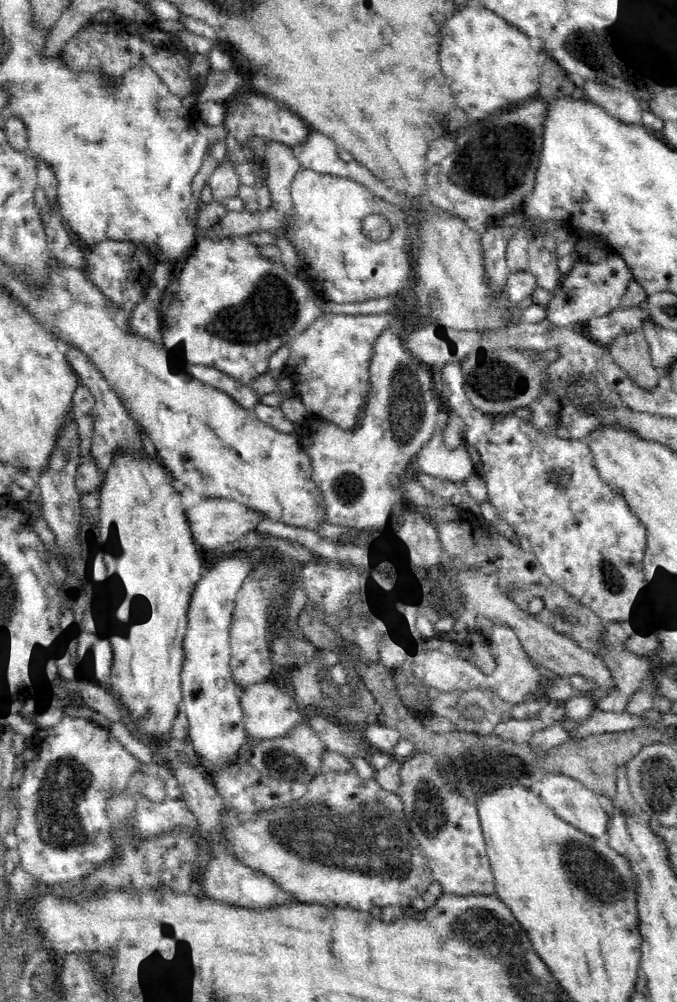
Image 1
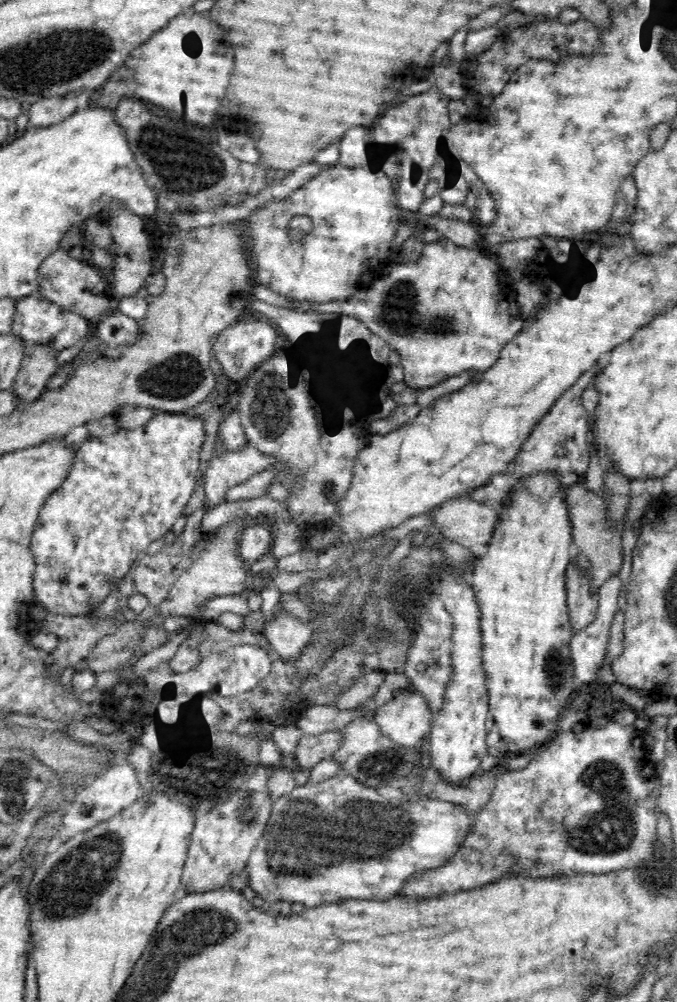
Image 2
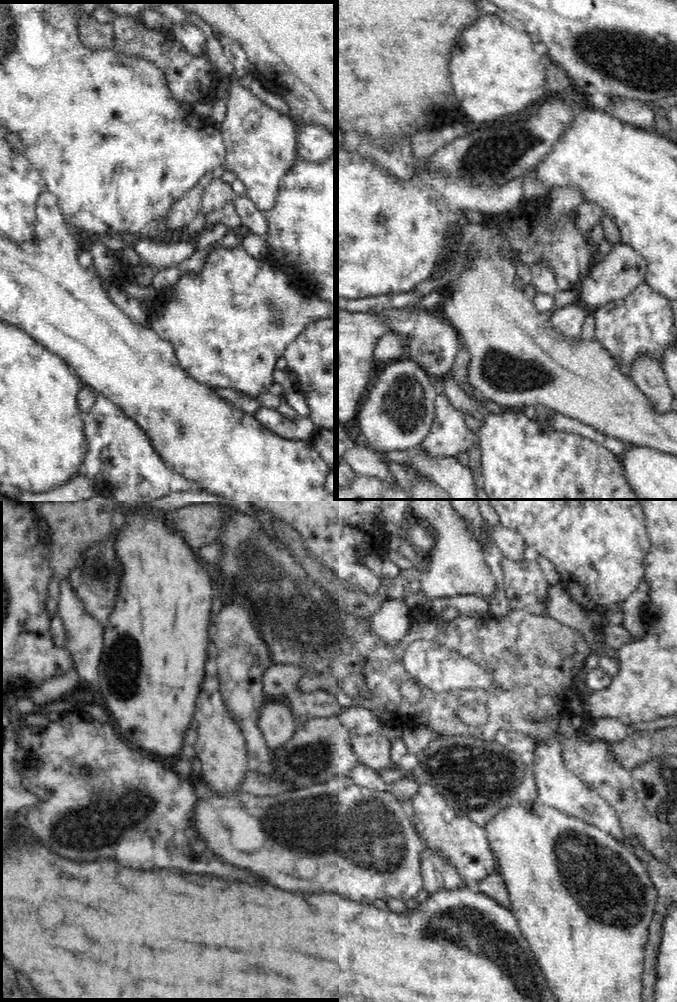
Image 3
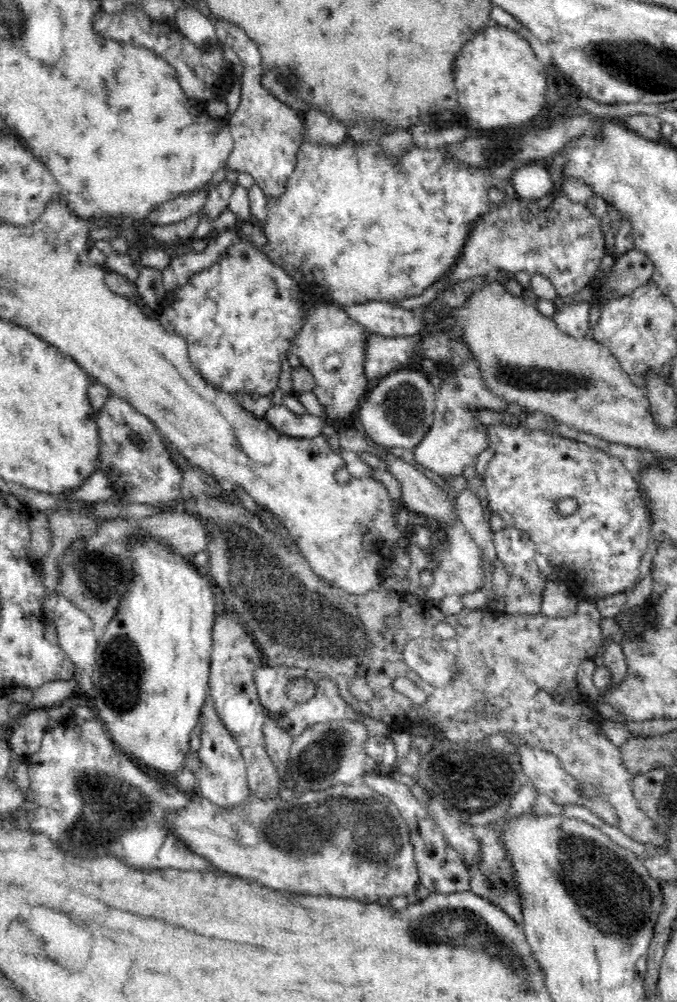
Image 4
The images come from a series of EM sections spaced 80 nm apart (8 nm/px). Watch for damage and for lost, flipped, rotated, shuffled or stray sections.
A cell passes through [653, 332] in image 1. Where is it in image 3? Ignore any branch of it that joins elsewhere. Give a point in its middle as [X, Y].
[674, 362]

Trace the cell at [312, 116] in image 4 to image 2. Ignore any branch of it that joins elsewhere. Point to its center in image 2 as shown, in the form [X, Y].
[356, 148]

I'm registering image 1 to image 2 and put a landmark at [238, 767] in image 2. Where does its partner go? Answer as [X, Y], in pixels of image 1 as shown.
[438, 767]

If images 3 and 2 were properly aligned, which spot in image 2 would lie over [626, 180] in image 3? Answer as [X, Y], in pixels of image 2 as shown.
[50, 184]

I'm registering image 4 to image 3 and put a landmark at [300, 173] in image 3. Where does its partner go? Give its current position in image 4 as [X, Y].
[306, 169]

